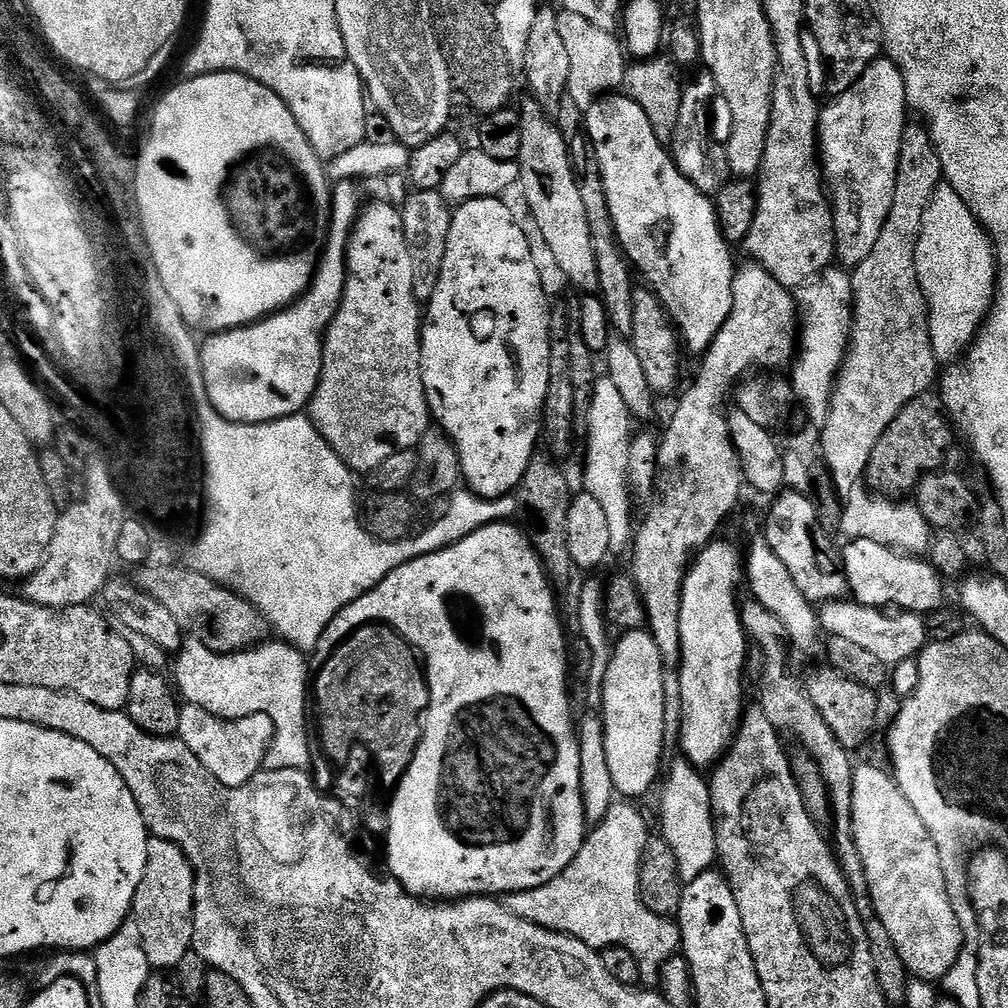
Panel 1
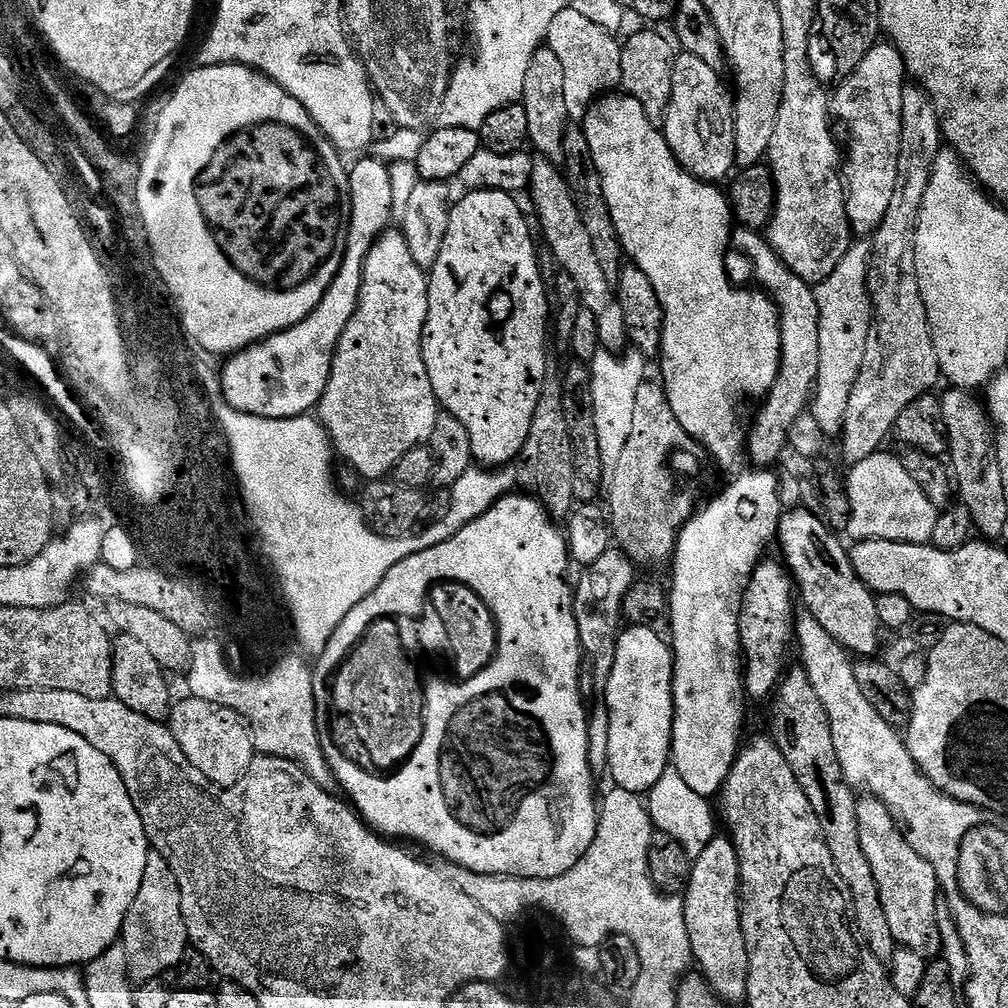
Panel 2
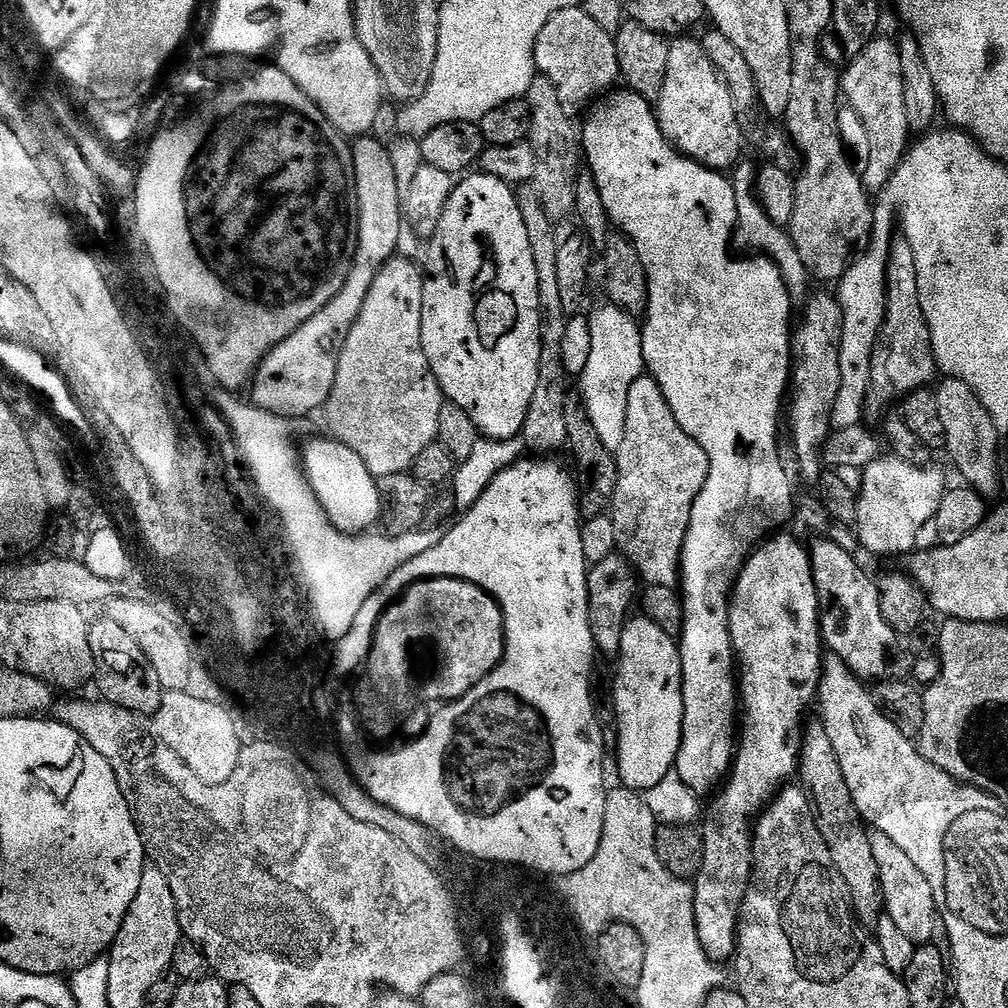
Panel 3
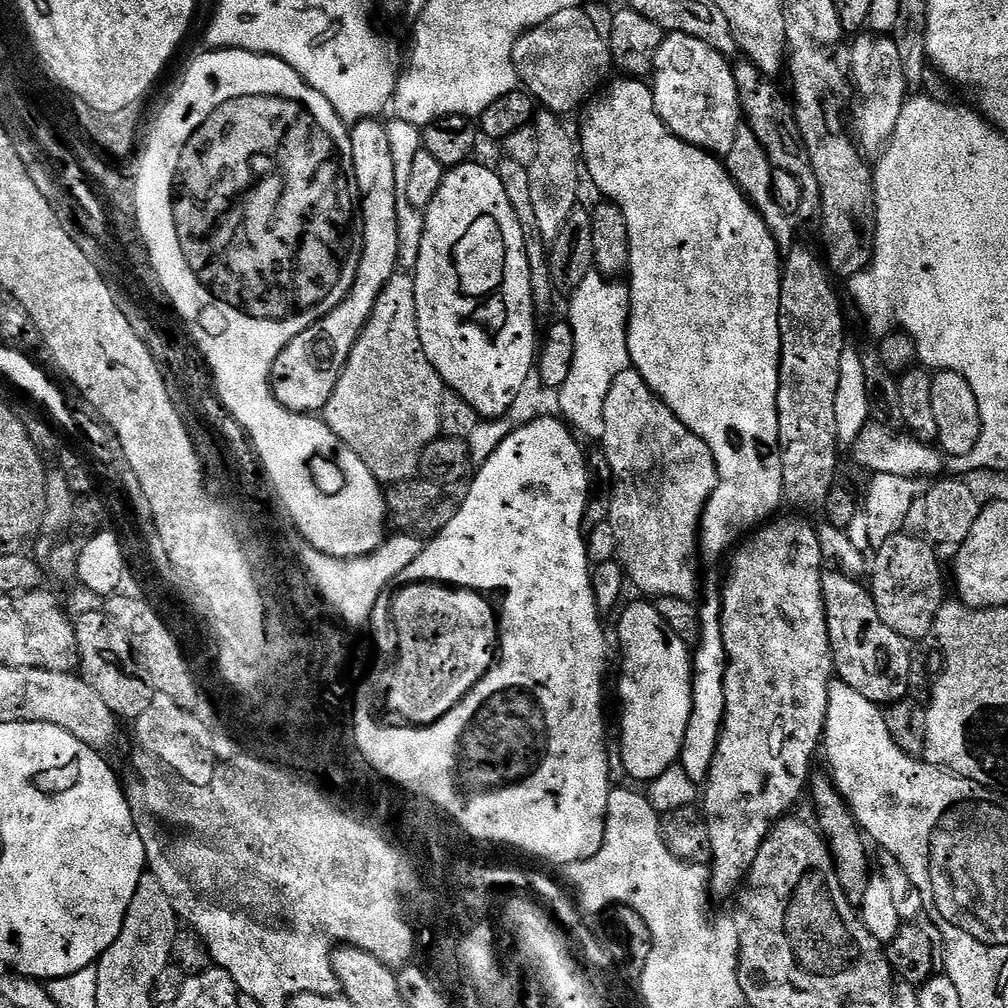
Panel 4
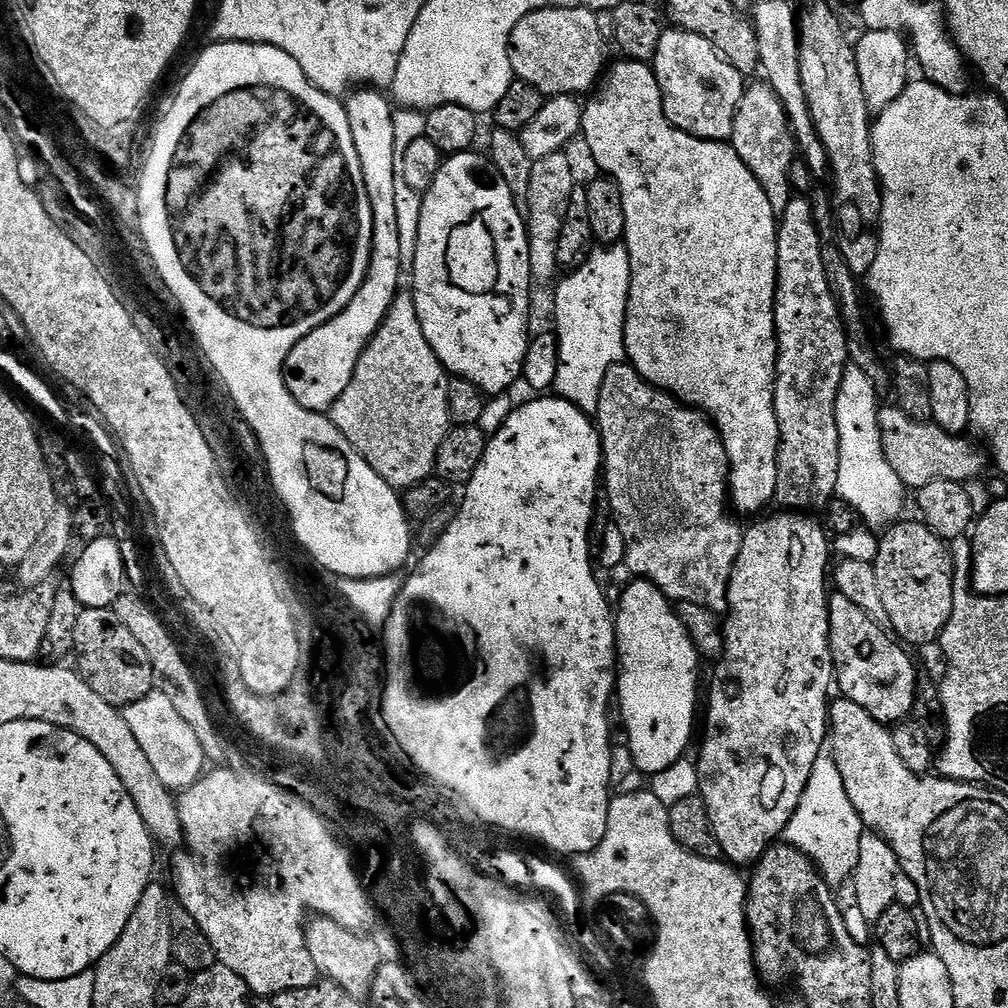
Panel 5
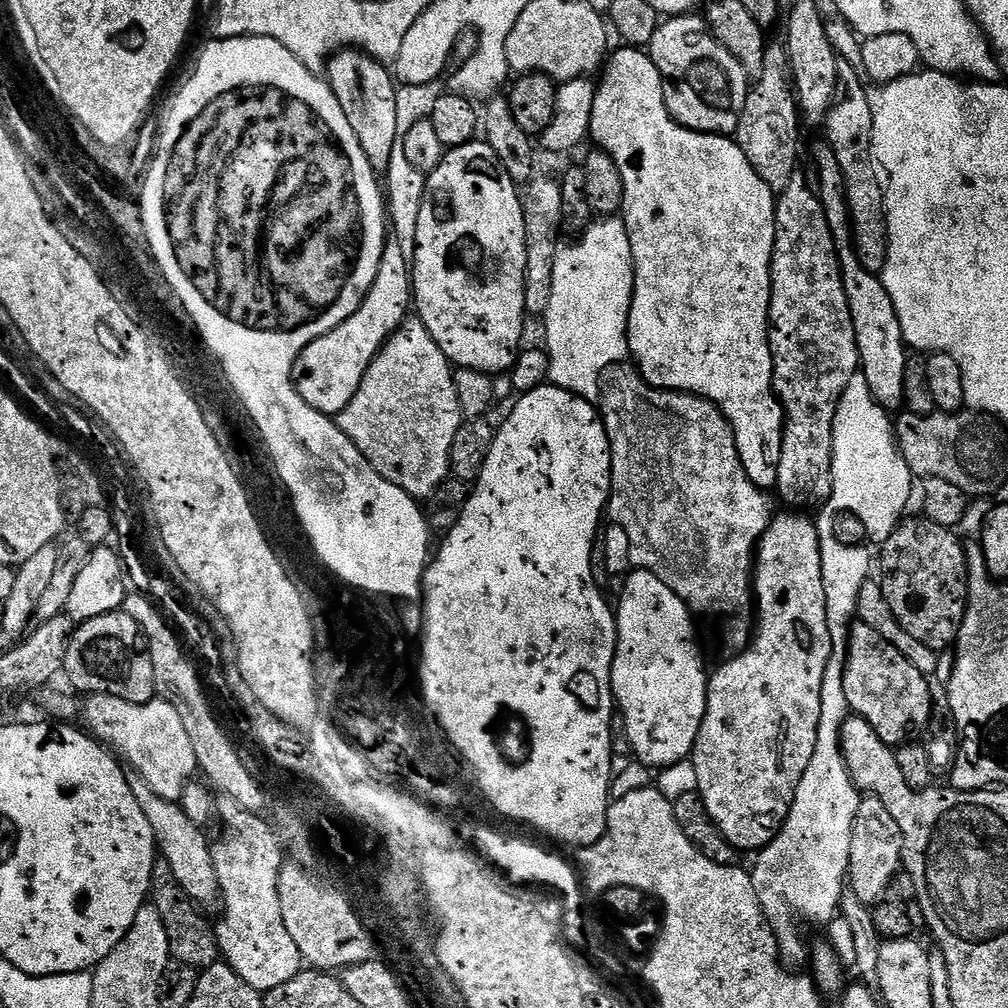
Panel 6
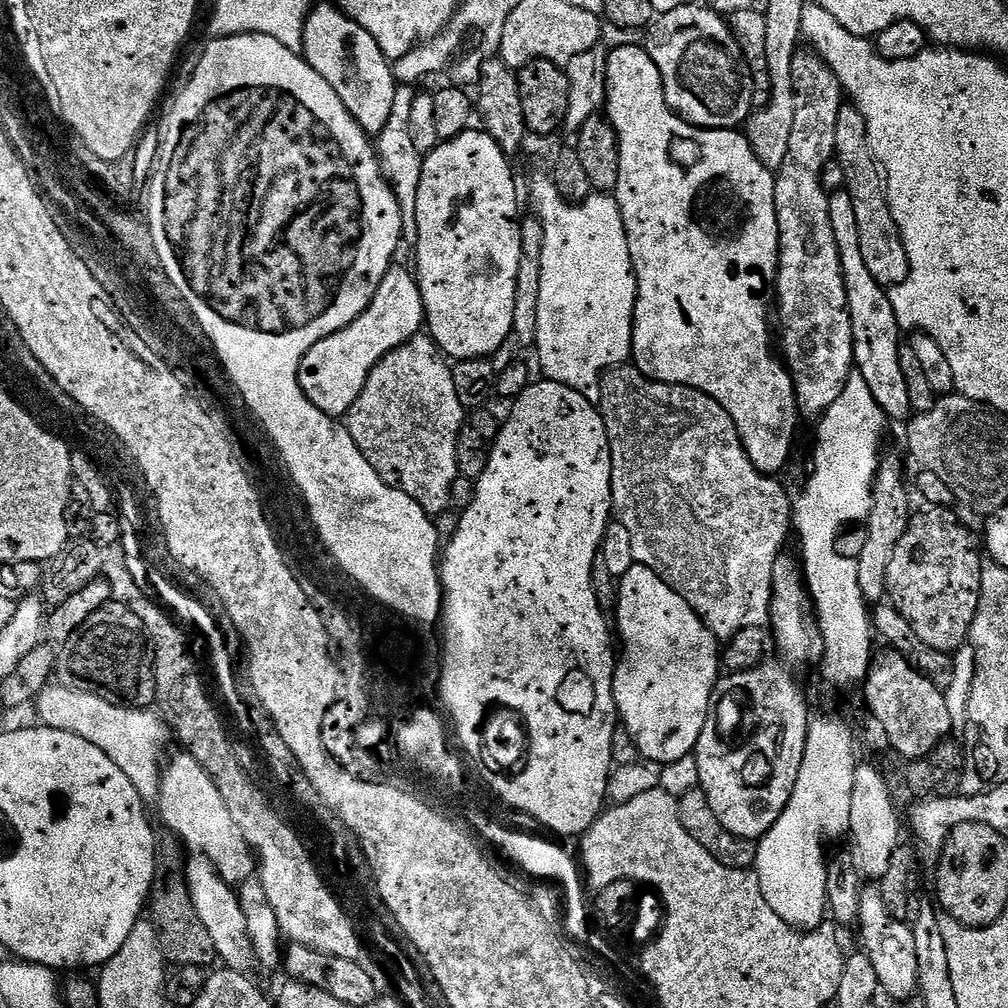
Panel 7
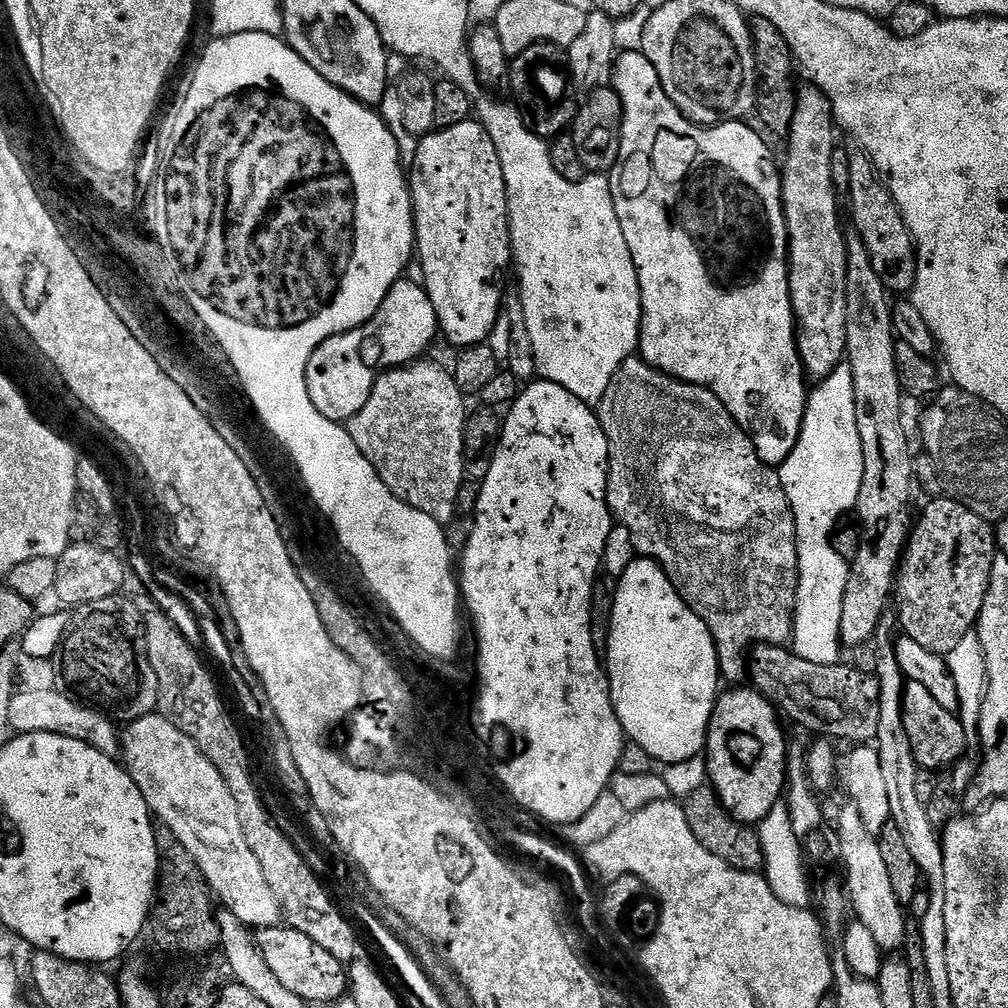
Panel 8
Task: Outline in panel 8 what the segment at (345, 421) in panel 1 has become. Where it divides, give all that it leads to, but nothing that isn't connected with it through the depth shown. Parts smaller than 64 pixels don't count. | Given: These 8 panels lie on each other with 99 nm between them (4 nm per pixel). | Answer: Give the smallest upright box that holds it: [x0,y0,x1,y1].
[347,358,466,526]

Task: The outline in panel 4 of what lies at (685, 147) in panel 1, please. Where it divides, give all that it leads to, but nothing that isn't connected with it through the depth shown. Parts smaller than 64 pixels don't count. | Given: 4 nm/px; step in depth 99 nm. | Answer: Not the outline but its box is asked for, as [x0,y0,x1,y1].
[650,32,742,154]

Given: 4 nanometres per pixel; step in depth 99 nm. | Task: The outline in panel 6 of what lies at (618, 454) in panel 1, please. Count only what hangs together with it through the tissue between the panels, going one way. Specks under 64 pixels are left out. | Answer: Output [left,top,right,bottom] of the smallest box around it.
[544,218,634,402]

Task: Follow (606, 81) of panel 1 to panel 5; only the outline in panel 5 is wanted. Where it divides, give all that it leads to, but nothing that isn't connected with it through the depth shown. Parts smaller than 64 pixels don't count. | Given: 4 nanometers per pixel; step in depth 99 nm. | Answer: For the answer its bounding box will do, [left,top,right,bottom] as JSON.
[508,8,606,98]

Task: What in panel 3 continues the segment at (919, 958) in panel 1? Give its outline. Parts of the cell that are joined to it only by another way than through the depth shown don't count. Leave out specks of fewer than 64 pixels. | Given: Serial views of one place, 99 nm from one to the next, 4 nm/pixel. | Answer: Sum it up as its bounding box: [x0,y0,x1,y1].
[870,831,938,946]

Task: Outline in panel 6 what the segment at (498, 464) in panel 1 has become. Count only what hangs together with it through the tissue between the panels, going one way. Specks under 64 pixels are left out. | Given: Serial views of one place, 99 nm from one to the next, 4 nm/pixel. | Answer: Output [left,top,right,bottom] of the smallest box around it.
[410,142,527,374]

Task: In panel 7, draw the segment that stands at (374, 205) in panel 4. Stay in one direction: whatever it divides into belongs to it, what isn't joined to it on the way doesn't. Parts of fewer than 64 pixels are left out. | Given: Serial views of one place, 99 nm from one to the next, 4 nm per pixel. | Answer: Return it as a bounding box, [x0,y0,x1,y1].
[298,2,425,417]

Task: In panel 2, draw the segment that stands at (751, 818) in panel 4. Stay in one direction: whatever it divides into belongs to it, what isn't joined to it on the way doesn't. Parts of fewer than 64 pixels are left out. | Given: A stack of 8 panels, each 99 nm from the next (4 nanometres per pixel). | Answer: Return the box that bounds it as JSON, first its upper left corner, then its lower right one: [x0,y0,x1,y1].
[682,562,798,1005]

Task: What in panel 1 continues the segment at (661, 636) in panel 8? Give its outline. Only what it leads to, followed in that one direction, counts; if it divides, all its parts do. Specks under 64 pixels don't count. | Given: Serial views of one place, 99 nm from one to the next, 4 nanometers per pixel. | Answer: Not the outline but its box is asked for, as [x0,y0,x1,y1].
[602,630,664,798]

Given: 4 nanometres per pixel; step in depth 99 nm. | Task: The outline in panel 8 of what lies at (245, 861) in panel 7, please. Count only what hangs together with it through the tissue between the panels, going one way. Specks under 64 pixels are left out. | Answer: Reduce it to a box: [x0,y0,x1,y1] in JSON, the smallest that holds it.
[122,714,281,929]

